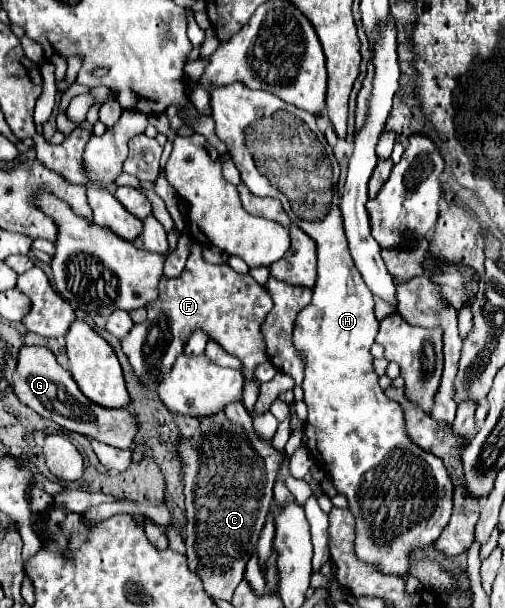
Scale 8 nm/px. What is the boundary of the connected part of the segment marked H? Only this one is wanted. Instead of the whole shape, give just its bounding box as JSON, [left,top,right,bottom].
[211,82,453,576]

